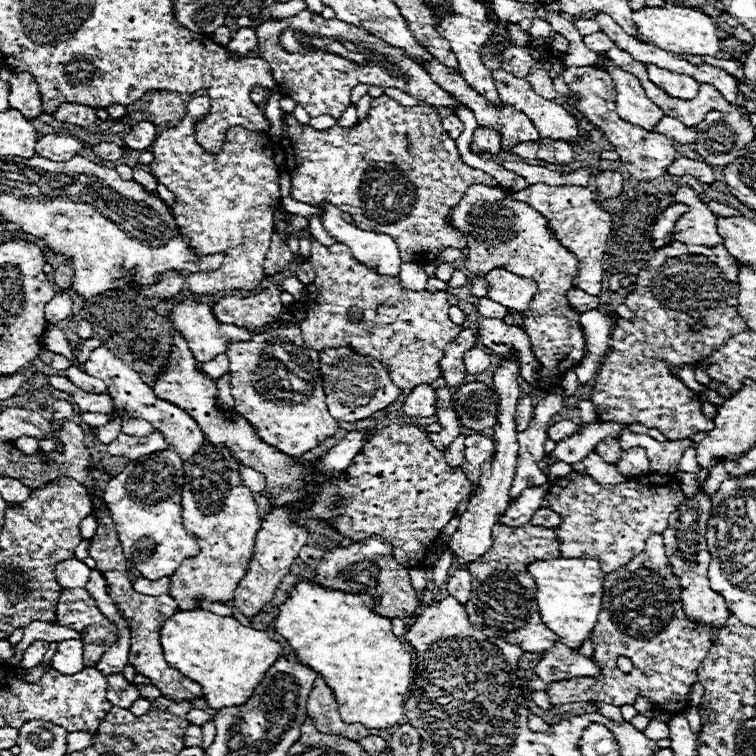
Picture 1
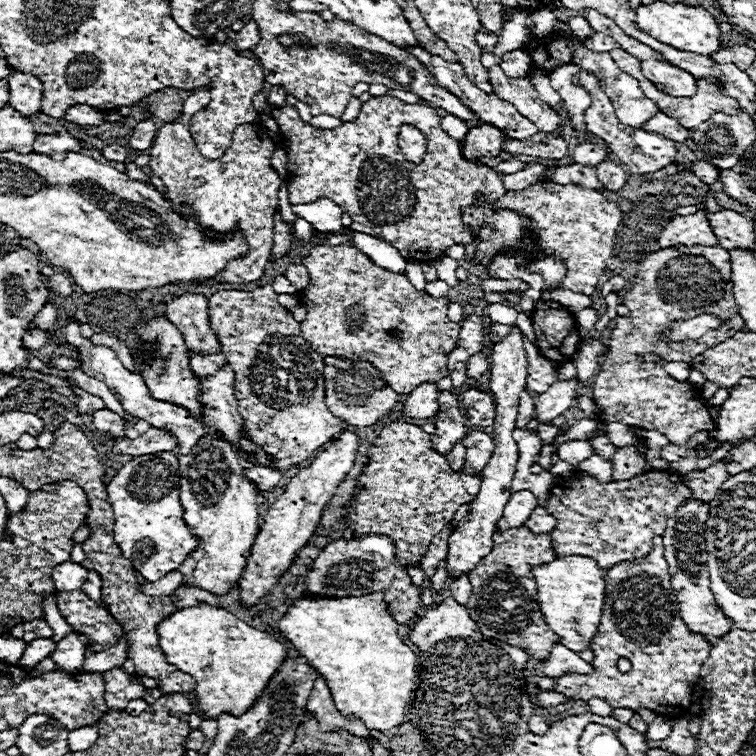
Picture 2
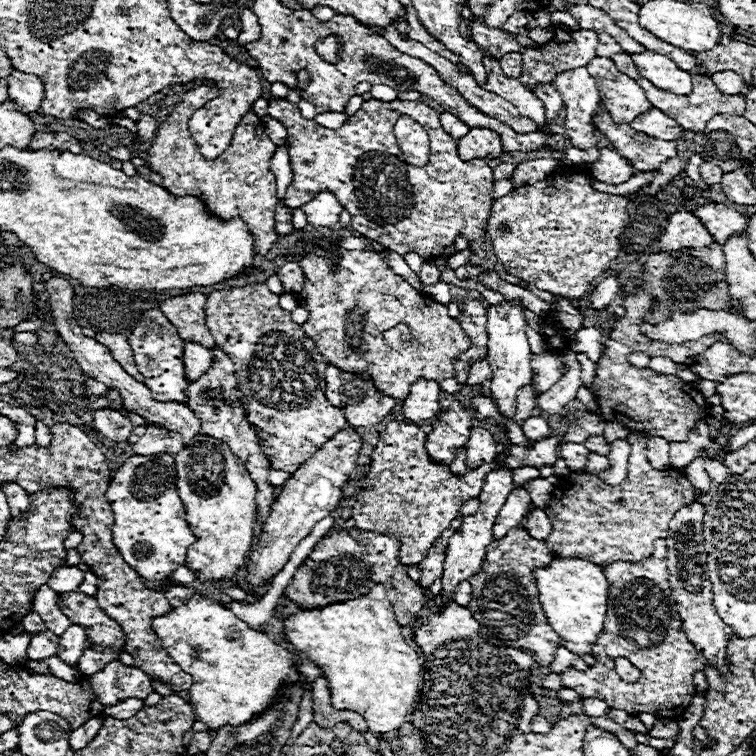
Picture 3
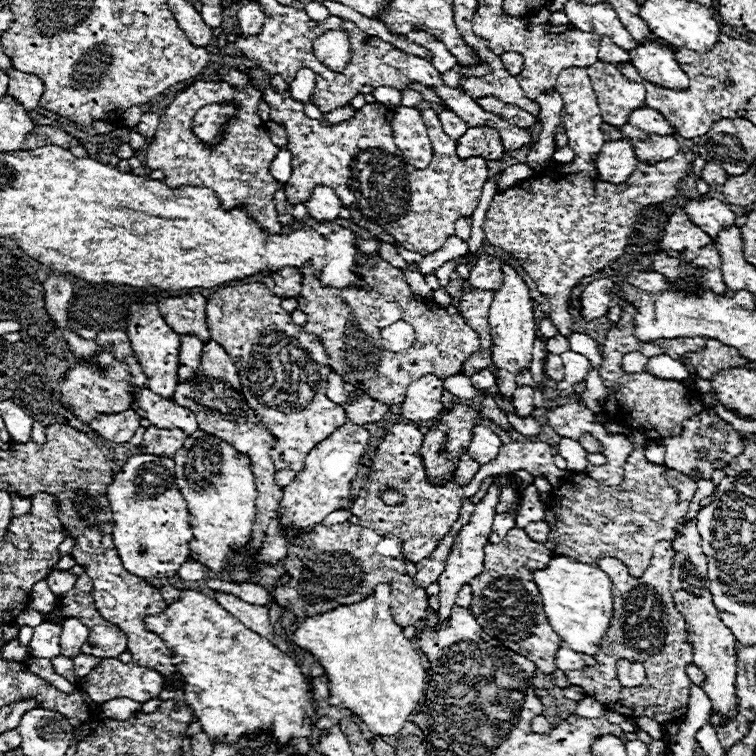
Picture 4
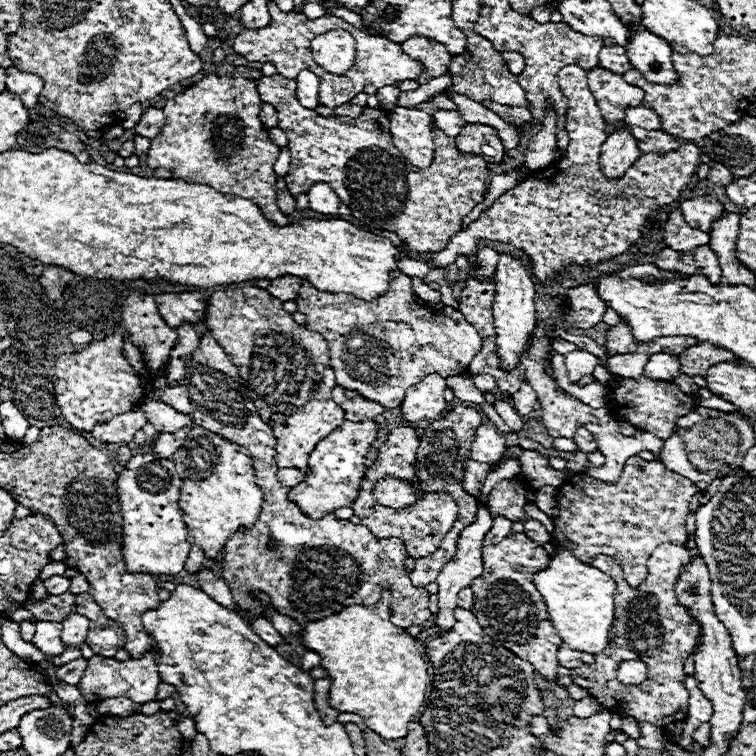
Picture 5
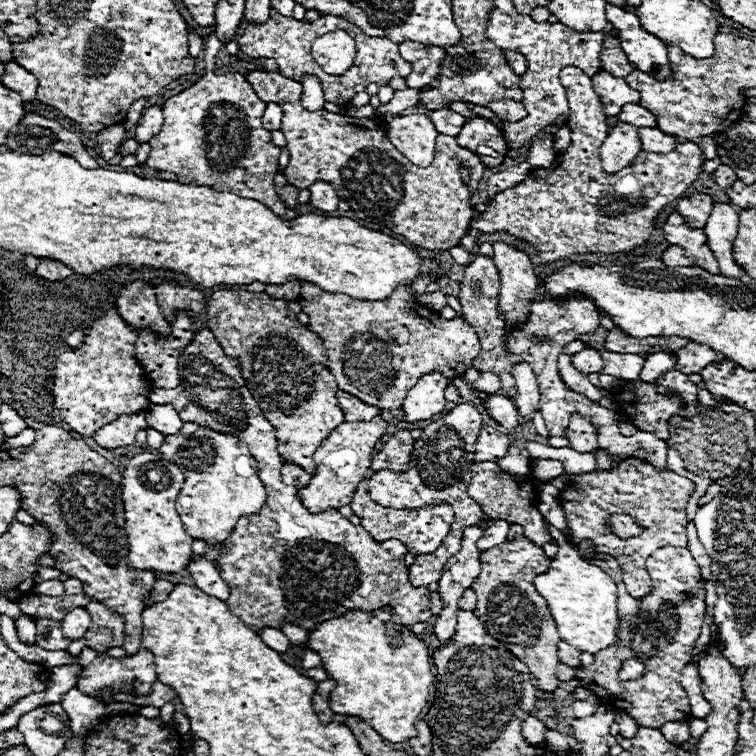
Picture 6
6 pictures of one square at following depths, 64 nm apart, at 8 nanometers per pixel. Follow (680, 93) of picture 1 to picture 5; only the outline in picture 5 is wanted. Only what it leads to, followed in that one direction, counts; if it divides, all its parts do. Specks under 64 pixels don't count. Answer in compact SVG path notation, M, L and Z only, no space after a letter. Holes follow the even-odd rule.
M626 26L628 28L628 44L624 46L630 58L630 64L640 70L648 80L656 84L674 84L678 82L678 74L672 64L670 46L646 32L642 26Z

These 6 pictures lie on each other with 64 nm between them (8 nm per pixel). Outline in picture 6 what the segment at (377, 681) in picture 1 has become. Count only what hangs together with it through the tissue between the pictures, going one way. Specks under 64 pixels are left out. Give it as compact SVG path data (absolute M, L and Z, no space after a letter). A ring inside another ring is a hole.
M384 606L376 612L348 612L348 616L326 620L310 632L306 648L314 650L322 658L322 668L336 682L336 688L330 696L330 708L334 714L358 716L368 722L384 740L394 744L408 742L416 736L416 722L436 688L436 678L432 672L434 664L430 664L432 652L430 646L420 640L408 626L392 622L390 606Z

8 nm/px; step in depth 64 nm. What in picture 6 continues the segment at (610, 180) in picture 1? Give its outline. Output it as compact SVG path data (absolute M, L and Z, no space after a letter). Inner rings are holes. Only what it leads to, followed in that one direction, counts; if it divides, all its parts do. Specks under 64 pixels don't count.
M618 122L608 138L602 144L602 164L606 172L618 172L620 168L626 168L632 164L632 160L640 152L640 136L638 128L632 124Z

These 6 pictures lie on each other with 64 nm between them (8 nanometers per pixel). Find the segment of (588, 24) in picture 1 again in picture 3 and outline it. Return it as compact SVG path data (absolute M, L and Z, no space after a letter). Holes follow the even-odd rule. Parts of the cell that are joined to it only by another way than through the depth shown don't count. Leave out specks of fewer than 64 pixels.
M552 12L550 20L554 26L558 28L566 28L566 30L580 30L580 26L576 22L572 22L572 16L568 16L568 12Z

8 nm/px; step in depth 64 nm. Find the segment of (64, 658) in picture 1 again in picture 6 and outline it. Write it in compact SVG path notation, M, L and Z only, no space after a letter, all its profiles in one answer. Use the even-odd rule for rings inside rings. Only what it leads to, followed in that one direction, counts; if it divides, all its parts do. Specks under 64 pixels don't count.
M76 608L70 614L66 614L62 624L64 624L64 636L76 640L76 638L82 638L86 634L92 620L90 620L90 614L84 608Z

